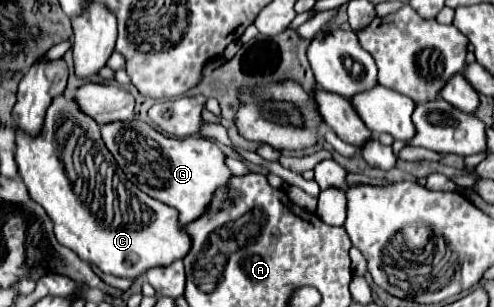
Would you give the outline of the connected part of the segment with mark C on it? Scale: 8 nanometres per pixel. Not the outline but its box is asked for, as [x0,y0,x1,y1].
[16,94,190,280]

